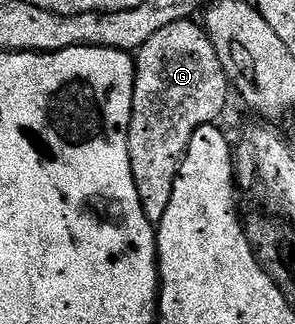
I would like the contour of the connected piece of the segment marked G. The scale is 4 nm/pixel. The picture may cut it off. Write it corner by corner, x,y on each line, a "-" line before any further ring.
186,20
167,24
167,28
159,28
155,36
151,36
151,40
147,40
147,44
143,44
135,54
137,71
129,125
129,155
135,188
139,188
139,204
143,204
147,220
154,224
163,220
163,215
171,204
171,188
175,188
175,176
187,152
187,144
191,144
191,136
195,136
199,128
218,121
217,117
224,112
229,94
231,95
229,78
223,72
219,52
215,52
215,44
211,44
204,25
197,23
196,26
195,23
196,21

